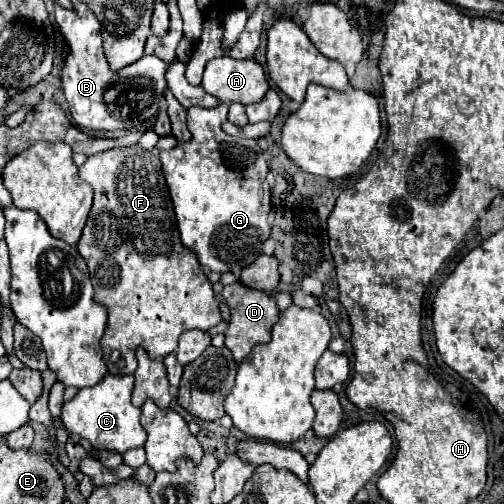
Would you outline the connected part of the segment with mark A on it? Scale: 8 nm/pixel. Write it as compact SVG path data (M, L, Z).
M220 56L220 58L214 58L206 64L202 88L222 102L254 104L254 102L260 102L260 98L268 92L268 76L266 76L264 68L254 58L236 60L230 56Z

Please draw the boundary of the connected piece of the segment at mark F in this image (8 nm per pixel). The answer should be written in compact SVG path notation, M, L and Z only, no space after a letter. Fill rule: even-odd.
M138 146L114 148L90 156L80 166L80 178L88 182L94 190L94 206L90 210L84 232L78 240L78 252L86 260L90 278L94 284L94 300L108 308L108 334L102 336L104 362L114 374L132 374L136 362L136 348L142 346L152 358L164 358L176 350L178 338L184 330L210 330L222 322L220 302L214 296L212 284L206 278L196 254L190 248L184 248L178 234L174 206L162 176L160 158L154 150L142 150ZM118 350L122 360L126 360L124 370L116 370L116 364L110 364L110 352Z

